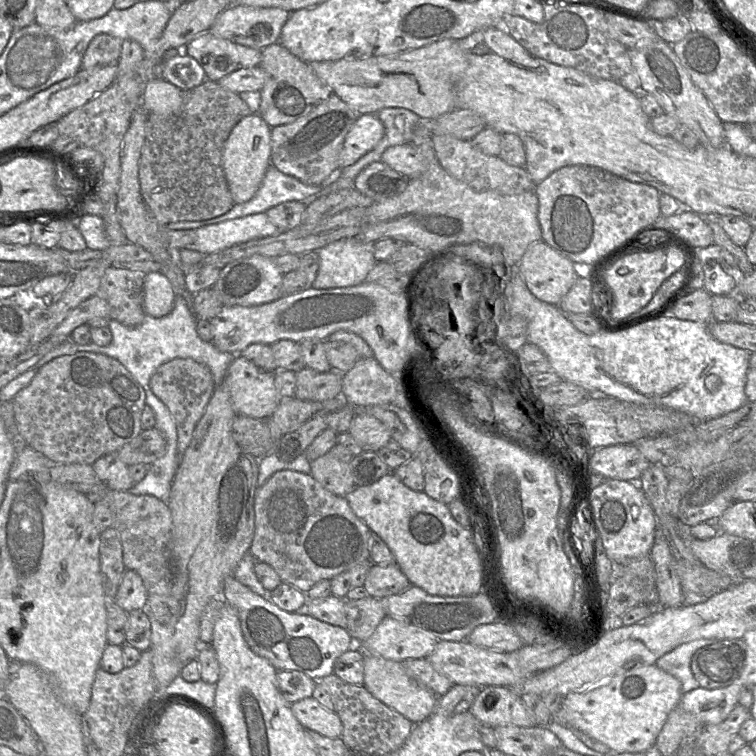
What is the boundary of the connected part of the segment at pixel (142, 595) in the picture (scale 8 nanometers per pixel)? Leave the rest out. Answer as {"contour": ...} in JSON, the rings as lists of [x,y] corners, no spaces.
{"contour":[[[125,569],[111,603],[128,613],[132,610],[141,610],[146,600],[147,591],[142,578],[135,571]]]}

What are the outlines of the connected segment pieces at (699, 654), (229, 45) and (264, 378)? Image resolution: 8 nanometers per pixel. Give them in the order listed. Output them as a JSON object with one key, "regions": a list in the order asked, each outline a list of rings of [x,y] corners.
{"regions":[[[[743,638],[723,639],[698,649],[690,666],[699,687],[718,689],[731,685],[740,676],[745,659]]],[[[209,31],[192,39],[183,51],[202,66],[206,79],[214,82],[238,69],[259,66],[262,59],[261,50],[217,37]]],[[[241,355],[234,356],[227,369],[224,382],[237,415],[267,419],[283,400],[275,384],[274,372],[261,370]]]]}

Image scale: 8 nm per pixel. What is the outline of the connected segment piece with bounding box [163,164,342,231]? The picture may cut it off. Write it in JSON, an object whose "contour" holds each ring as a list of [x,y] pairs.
{"contour":[[[272,164],[268,167],[264,178],[260,184],[259,189],[257,190],[256,194],[247,202],[242,204],[235,204],[227,213],[211,218],[208,220],[201,220],[201,221],[180,221],[180,222],[173,222],[168,224],[167,226],[163,227],[166,230],[189,230],[189,229],[196,229],[203,226],[217,224],[220,222],[224,222],[227,220],[232,220],[235,218],[245,217],[248,215],[253,215],[257,213],[265,213],[268,209],[275,207],[281,203],[288,202],[288,201],[307,201],[310,197],[317,194],[321,191],[321,189],[327,185],[330,185],[334,181],[336,181],[339,177],[341,177],[341,168],[334,169],[328,177],[323,181],[321,185],[305,185],[300,182],[298,179],[286,175],[279,171],[276,167]]]}

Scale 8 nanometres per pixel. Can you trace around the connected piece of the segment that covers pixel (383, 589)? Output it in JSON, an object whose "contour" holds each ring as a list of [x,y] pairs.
{"contour":[[[373,564],[363,586],[371,597],[387,598],[402,593],[411,584],[397,564],[388,566]]]}

